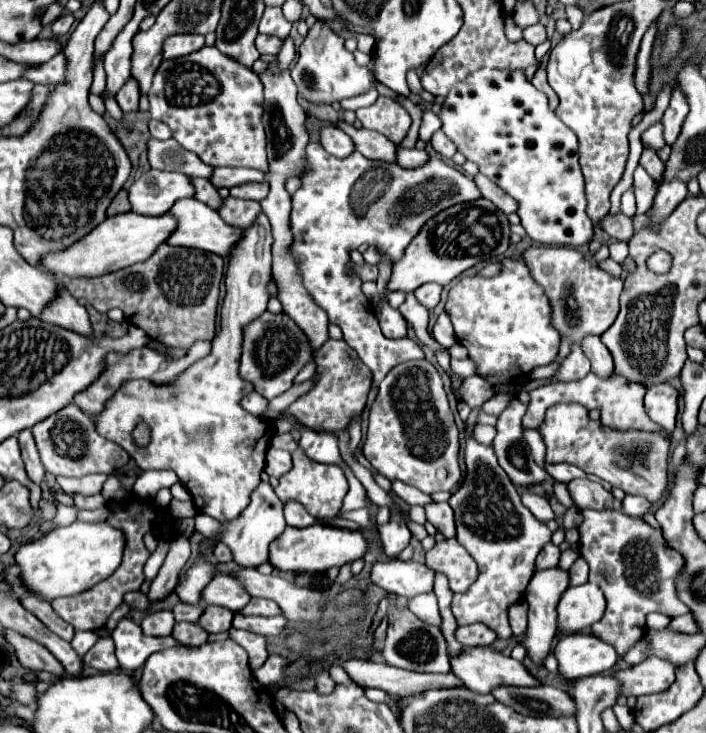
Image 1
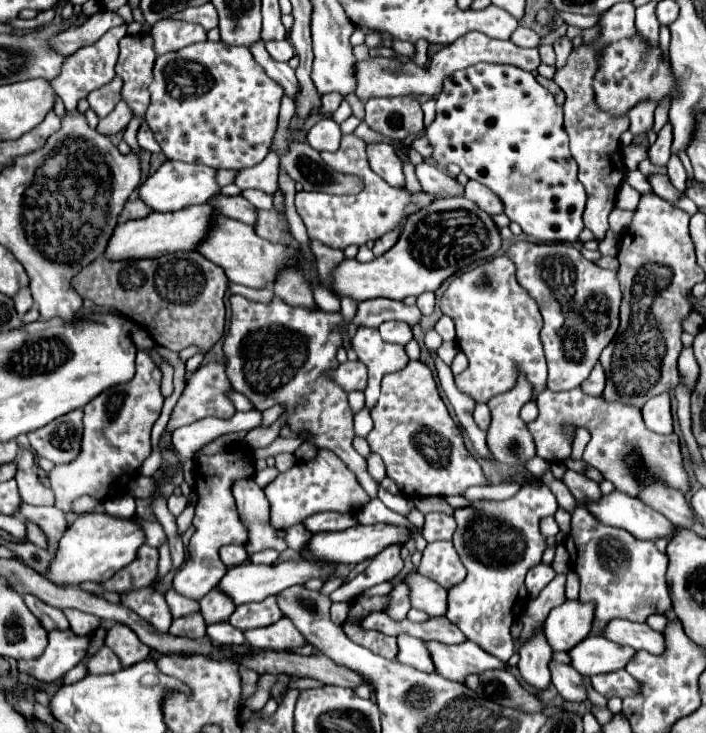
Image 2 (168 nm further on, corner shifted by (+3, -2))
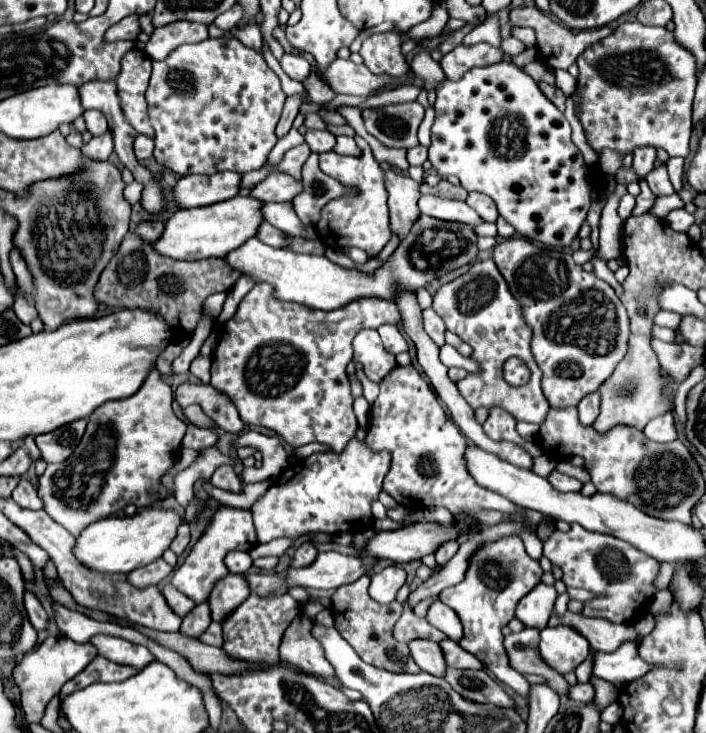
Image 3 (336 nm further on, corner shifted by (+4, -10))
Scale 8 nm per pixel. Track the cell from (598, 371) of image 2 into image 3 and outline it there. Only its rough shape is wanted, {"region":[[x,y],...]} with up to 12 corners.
{"region":[[592,392],[578,404],[580,424],[592,426],[600,412],[600,392]]}

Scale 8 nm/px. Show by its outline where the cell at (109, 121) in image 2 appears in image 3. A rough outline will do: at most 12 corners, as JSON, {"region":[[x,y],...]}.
{"region":[[112,134],[92,138],[82,146],[88,160],[108,160],[112,154]]}

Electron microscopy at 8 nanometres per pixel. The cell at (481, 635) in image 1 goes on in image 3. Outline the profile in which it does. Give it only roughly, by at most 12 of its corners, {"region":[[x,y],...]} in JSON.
{"region":[[406,602],[404,614],[394,626],[398,642],[412,638],[430,638],[440,642],[446,636],[418,618]]}

